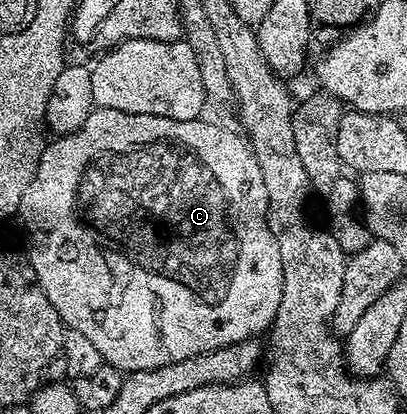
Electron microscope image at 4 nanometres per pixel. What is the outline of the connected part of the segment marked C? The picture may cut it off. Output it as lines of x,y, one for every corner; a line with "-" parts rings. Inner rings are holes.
94,108
77,131
58,136
46,144
36,177
23,194
19,218
21,217
21,225
29,236
27,256
47,299
51,299
51,307
59,311
61,320
68,328
91,339
104,364
114,365
126,374
163,367
191,355
260,338
260,333
264,329
266,332
277,318
283,295
283,267
277,242
273,240
269,223
265,219
267,187
263,183
259,163
249,148
248,140
240,132
232,133
221,125
212,125
205,120
176,121
155,115

